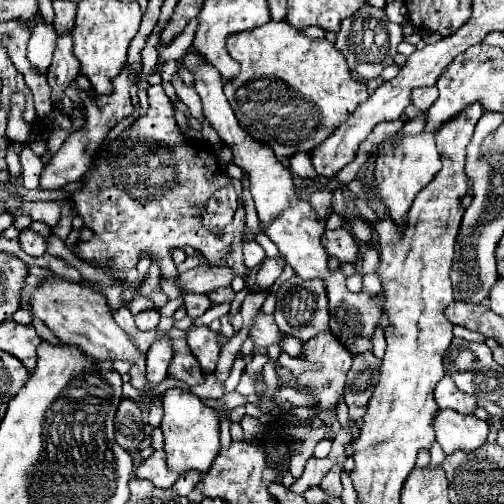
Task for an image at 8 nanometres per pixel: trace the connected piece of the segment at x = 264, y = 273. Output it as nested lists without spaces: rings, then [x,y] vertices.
[[[283,256],[265,258],[263,264],[261,264],[261,268],[259,268],[259,272],[257,272],[257,276],[255,276],[255,284],[257,284],[259,288],[269,288],[269,286],[281,276],[285,264],[287,264],[287,262],[283,260]]]

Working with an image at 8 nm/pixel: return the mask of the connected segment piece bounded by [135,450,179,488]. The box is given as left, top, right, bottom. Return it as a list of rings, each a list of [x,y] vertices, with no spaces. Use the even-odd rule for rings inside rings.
[[[155,450],[147,460],[143,460],[143,462],[137,466],[135,474],[137,474],[139,478],[151,480],[151,482],[153,482],[155,486],[159,486],[159,488],[171,488],[171,486],[175,484],[175,480],[179,478],[179,476],[175,476],[175,474],[167,468],[167,464],[165,464],[165,460],[163,460],[163,450]]]

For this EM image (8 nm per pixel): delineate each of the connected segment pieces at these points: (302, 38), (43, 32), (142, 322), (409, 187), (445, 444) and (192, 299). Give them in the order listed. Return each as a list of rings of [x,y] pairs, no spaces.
[[[269,22],[255,30],[231,34],[227,38],[227,50],[231,58],[241,64],[241,70],[237,76],[225,82],[225,96],[241,126],[255,140],[267,144],[277,158],[291,156],[291,150],[295,154],[297,148],[299,152],[309,152],[319,146],[339,124],[343,124],[343,118],[355,112],[355,108],[369,96],[367,84],[355,80],[349,74],[343,54],[331,42],[325,38],[309,38],[303,32],[291,28],[287,22]]]
[[[41,16],[39,20],[33,20],[33,28],[31,28],[31,40],[27,46],[27,58],[31,60],[31,64],[37,70],[47,70],[51,64],[51,56],[55,50],[55,40],[57,40],[57,32],[55,32],[55,24],[53,22],[45,22]]]
[[[143,310],[135,316],[135,324],[139,330],[155,330],[159,320],[161,320],[161,316],[157,310]]]
[[[421,132],[421,136],[405,136],[391,150],[381,152],[377,156],[375,178],[377,178],[379,192],[387,204],[393,220],[397,220],[399,224],[405,222],[405,216],[407,216],[407,210],[411,208],[411,202],[415,200],[419,190],[423,190],[433,180],[433,176],[439,170],[441,170],[439,152],[435,146],[435,138],[429,132]]]
[[[439,410],[435,414],[435,434],[437,442],[445,450],[445,454],[451,454],[455,450],[471,452],[479,448],[487,440],[489,426],[485,420],[479,420],[477,416],[463,416],[461,412],[451,410]]]
[[[187,294],[185,296],[185,308],[187,308],[187,314],[191,318],[197,318],[201,314],[205,314],[205,310],[211,308],[211,300],[207,296],[195,296],[195,294]]]

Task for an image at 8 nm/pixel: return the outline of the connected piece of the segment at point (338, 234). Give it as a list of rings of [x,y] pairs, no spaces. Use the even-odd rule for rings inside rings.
[[[345,228],[327,230],[321,240],[323,240],[323,246],[327,248],[327,254],[333,254],[339,262],[355,264],[357,244],[355,244],[355,238],[351,236],[349,230],[345,230]]]

